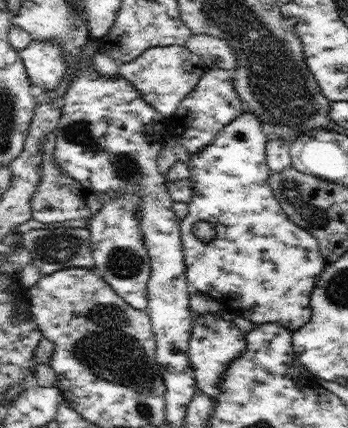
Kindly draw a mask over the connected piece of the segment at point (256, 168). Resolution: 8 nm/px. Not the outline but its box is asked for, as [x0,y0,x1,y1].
[181,111,328,332]

